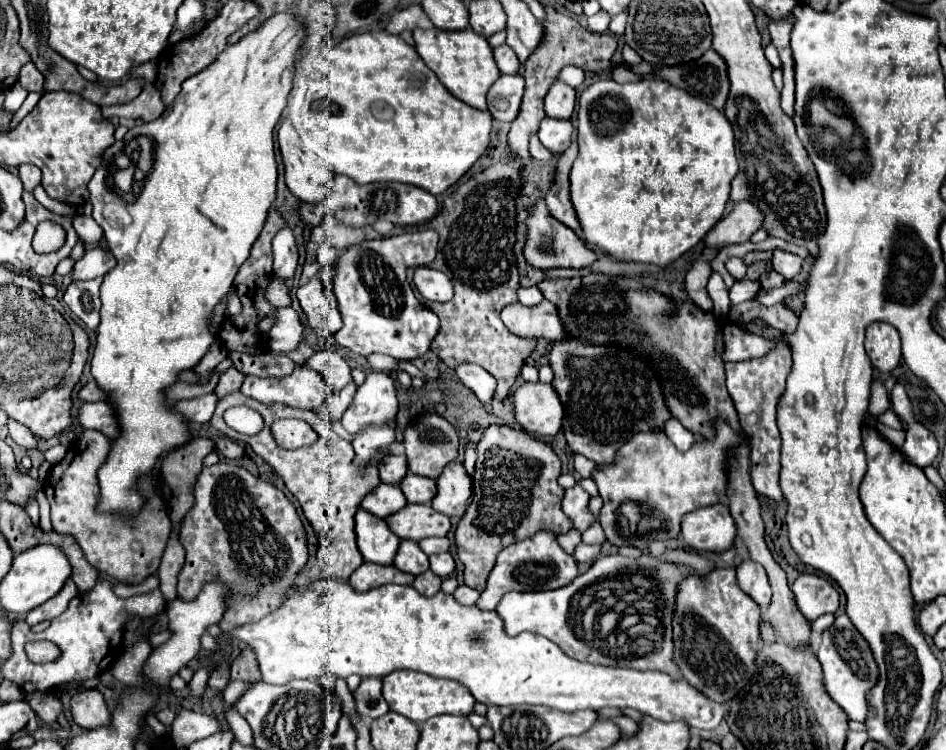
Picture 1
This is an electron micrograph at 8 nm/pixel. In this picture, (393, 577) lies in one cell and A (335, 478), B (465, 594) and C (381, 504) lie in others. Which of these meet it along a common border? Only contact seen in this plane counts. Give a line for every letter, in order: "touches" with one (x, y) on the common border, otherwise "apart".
A: touches (354, 570)
B: apart
C: apart

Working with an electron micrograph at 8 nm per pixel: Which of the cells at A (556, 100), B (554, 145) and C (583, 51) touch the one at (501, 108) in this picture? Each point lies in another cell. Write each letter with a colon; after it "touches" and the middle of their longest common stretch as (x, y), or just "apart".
A: apart
B: apart
C: touches (522, 97)

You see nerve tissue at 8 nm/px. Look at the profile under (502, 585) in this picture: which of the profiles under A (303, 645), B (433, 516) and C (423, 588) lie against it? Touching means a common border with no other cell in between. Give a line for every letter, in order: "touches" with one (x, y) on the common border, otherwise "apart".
A: touches (483, 609)
B: apart
C: apart

